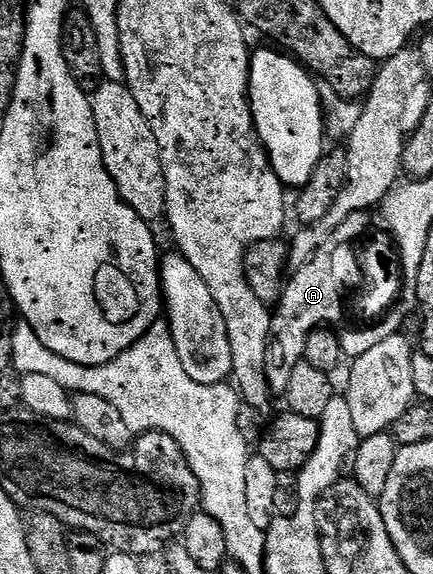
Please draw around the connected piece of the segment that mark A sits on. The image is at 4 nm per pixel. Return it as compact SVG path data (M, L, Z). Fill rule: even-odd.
M362 211L354 213L316 249L313 257L303 267L295 270L285 280L281 295L273 304L270 316L270 340L266 346L266 384L275 396L285 396L292 369L303 362L302 354L308 337L316 330L334 325L342 315L338 298L349 285L349 275L359 274L359 260L350 252L349 243L363 238L371 230L370 215Z

